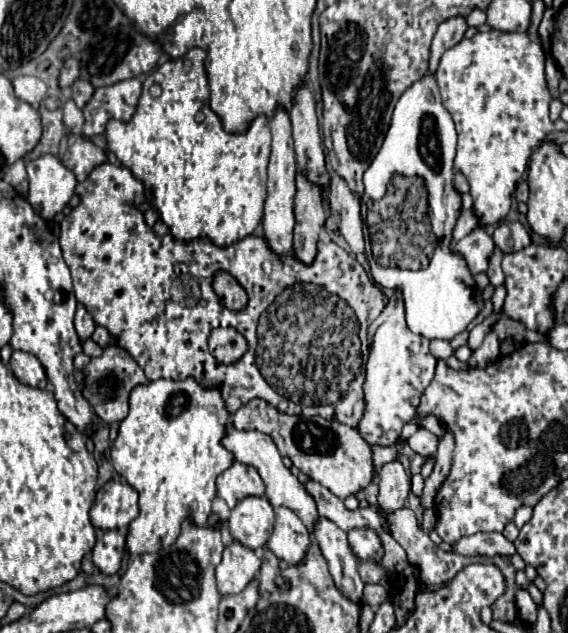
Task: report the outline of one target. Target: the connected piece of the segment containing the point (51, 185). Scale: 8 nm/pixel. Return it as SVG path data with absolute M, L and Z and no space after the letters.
M52 154L26 162L26 172L30 182L26 200L44 220L52 220L74 194L74 174Z

